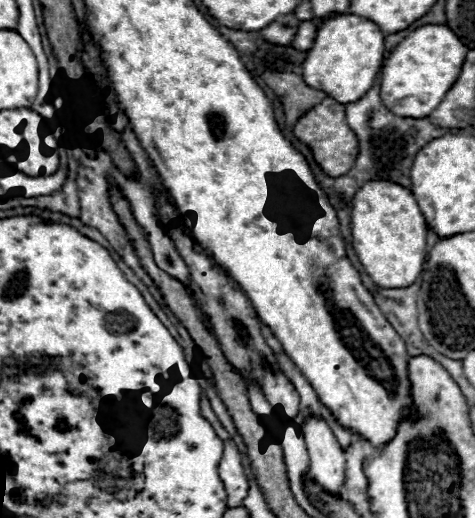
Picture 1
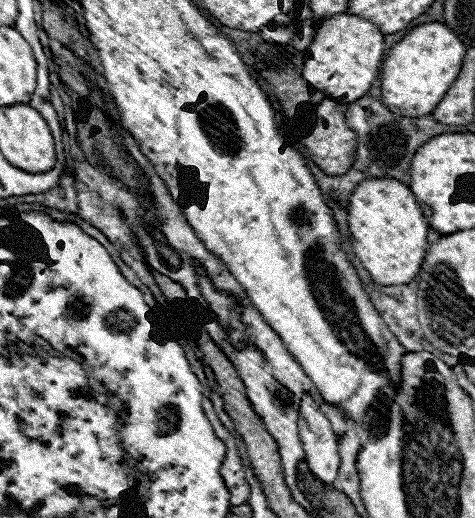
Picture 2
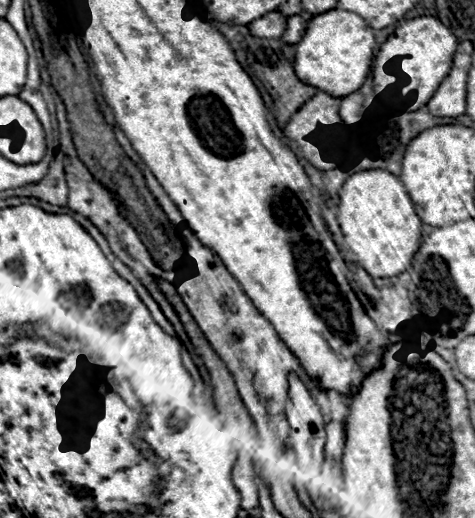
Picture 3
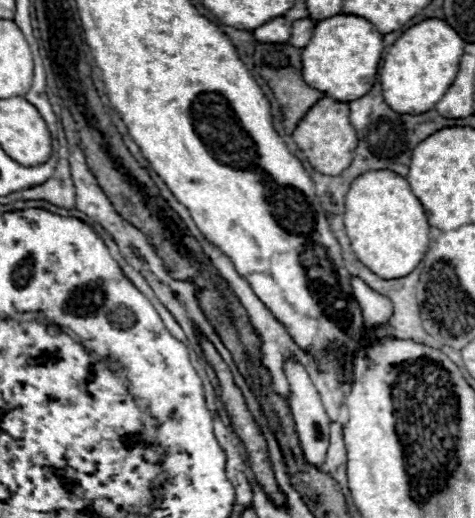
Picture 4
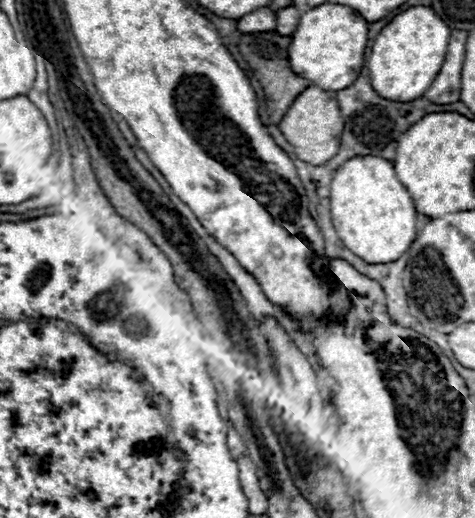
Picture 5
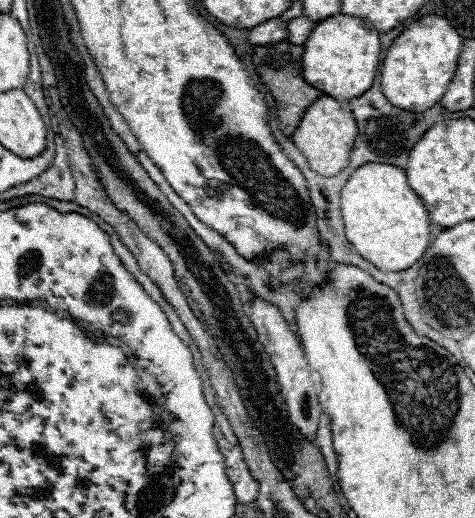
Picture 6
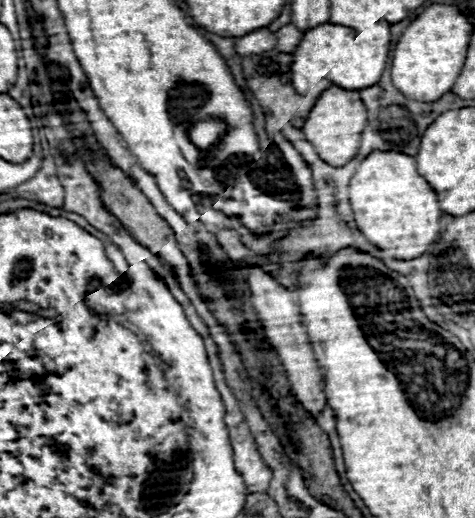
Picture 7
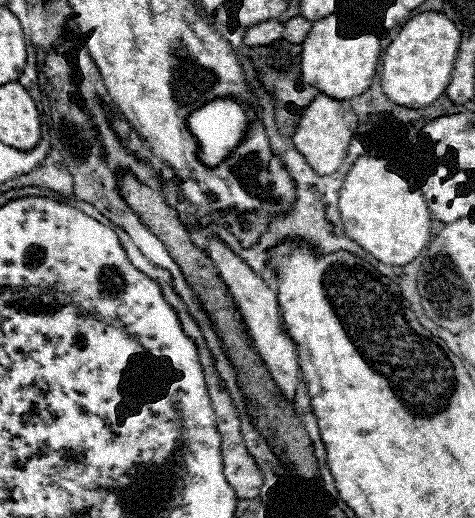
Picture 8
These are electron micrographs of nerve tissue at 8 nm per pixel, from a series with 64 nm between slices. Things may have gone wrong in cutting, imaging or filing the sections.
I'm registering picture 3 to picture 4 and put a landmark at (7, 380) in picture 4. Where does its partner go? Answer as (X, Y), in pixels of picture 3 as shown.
(15, 385)

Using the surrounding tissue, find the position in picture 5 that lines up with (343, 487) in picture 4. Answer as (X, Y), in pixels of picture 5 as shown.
(358, 495)

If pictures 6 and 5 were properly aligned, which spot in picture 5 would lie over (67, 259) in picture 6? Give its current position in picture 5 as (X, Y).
(81, 269)

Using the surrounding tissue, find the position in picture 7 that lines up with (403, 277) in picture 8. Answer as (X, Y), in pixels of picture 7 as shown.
(413, 268)

